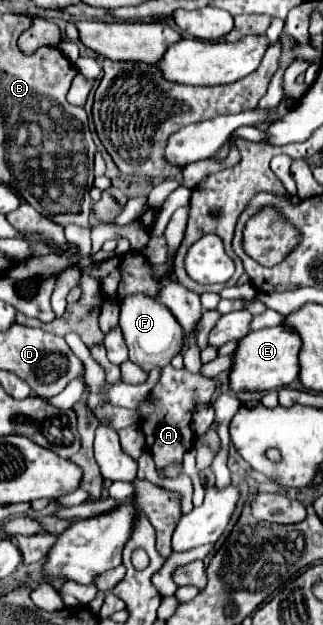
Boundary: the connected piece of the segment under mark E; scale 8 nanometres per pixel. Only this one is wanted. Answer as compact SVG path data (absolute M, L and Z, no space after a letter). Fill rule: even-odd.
M273 327L251 331L243 339L237 341L237 349L233 351L233 365L229 371L229 387L231 391L269 391L277 387L285 387L297 379L299 373L299 355L301 339L295 331L287 327Z

